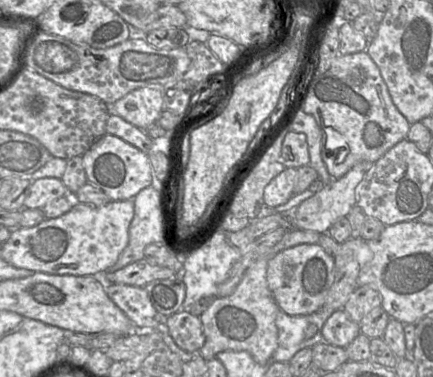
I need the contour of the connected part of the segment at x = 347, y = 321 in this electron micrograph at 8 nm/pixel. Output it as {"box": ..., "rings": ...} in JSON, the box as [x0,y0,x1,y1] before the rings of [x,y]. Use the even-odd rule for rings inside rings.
{"box":[322,309,359,348],"rings":[[[343,309],[334,311],[322,328],[324,341],[342,348],[346,348],[359,334],[359,324],[353,321]]]}

